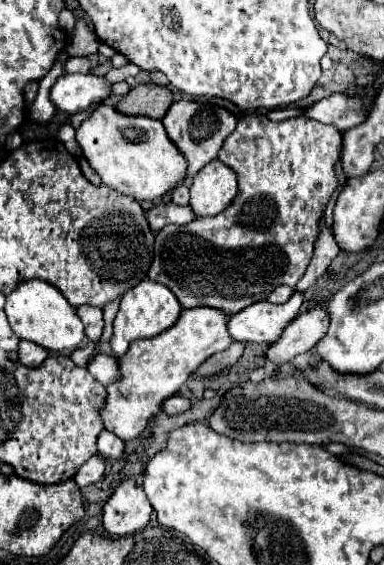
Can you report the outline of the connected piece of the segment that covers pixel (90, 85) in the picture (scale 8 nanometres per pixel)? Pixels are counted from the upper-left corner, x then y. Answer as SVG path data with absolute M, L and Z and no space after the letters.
M66 73L50 91L52 103L70 115L86 111L92 103L102 103L110 95L112 83L92 73Z

